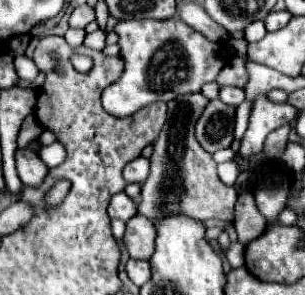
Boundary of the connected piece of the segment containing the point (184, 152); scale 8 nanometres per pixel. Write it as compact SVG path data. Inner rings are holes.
M185 94L185 96L179 96L179 98L169 102L167 122L165 122L163 130L159 132L157 140L153 142L155 156L151 154L151 158L149 158L151 160L151 172L149 172L147 180L145 180L145 184L141 186L139 214L147 216L149 220L155 220L161 214L163 216L165 214L187 214L187 216L193 216L193 218L203 220L203 222L209 220L209 218L217 218L217 220L223 220L223 222L233 220L233 206L237 202L237 192L235 192L235 188L229 188L219 180L217 162L195 140L195 122L201 116L207 102L209 100L203 94Z

